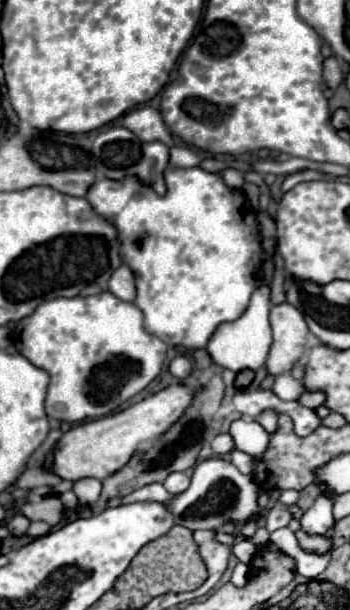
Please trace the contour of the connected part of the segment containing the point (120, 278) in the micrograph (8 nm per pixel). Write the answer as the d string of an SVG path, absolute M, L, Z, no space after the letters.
M120 265L112 273L112 277L108 281L108 289L110 289L110 293L114 293L122 301L134 301L136 287L134 287L134 275L132 275L132 271L126 265Z

